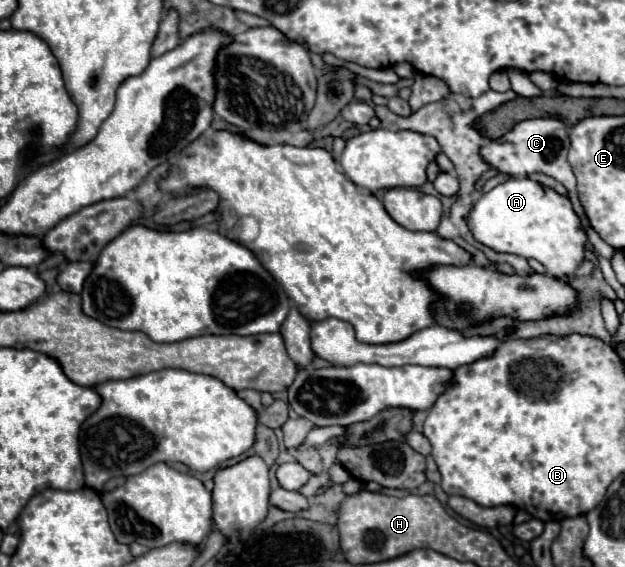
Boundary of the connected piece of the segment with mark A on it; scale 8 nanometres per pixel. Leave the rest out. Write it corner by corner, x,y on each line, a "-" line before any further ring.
514,178
482,194
468,214
468,226
480,244
496,252
536,258
556,278
572,276
584,262
588,236
570,198
530,178

